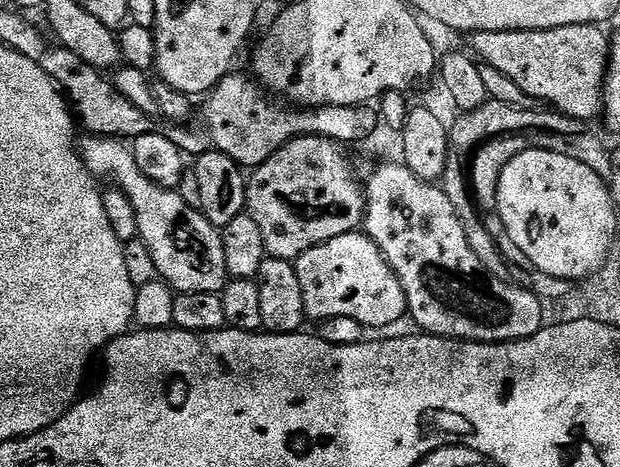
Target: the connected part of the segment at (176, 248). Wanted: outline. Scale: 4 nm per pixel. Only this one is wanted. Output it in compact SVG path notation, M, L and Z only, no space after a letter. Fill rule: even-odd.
M92 136L82 141L81 155L85 166L96 178L104 176L112 180L116 189L122 190L133 202L139 227L138 239L143 240L160 277L170 284L176 293L213 292L222 293L228 282L225 266L225 250L220 229L212 226L198 207L186 204L178 191L161 188L137 166L130 147L114 136Z

